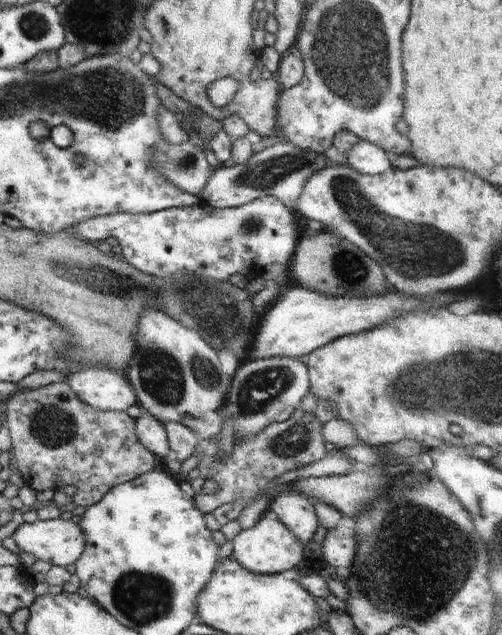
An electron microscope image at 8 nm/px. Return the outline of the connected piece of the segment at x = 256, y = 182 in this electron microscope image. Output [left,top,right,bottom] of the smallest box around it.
[197,141,331,210]

